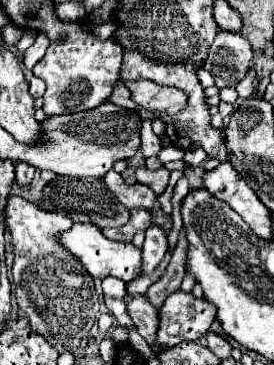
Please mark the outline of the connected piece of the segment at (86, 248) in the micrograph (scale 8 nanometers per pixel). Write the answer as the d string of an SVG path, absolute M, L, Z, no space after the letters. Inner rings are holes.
M74 222L70 230L64 230L62 234L58 234L58 242L60 246L64 246L70 254L74 254L82 264L84 268L88 270L88 274L92 278L108 278L108 276L114 276L114 278L120 278L124 282L130 282L134 280L136 272L140 270L140 250L132 244L122 244L122 242L114 242L114 240L108 240L102 230L92 224L92 222Z

